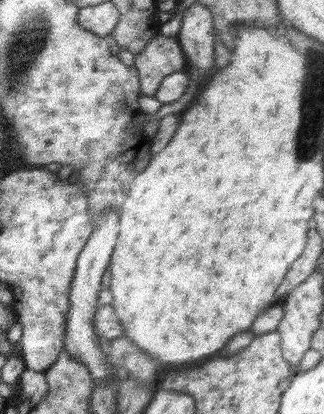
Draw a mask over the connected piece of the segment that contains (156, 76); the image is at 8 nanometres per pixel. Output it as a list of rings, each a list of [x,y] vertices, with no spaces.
[[[156,35],[142,52],[135,55],[141,94],[153,96],[163,78],[173,72],[185,70],[186,64],[188,60],[176,36]]]

